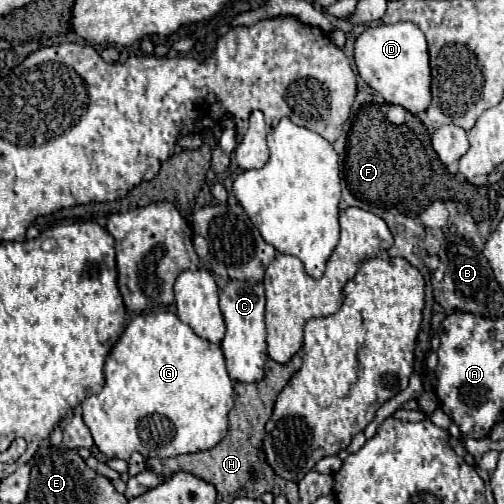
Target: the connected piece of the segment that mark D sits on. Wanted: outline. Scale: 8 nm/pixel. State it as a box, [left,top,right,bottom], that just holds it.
[355,23,431,115]

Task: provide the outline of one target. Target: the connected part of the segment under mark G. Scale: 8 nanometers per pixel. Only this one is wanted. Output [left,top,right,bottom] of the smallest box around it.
[83,311,233,459]

